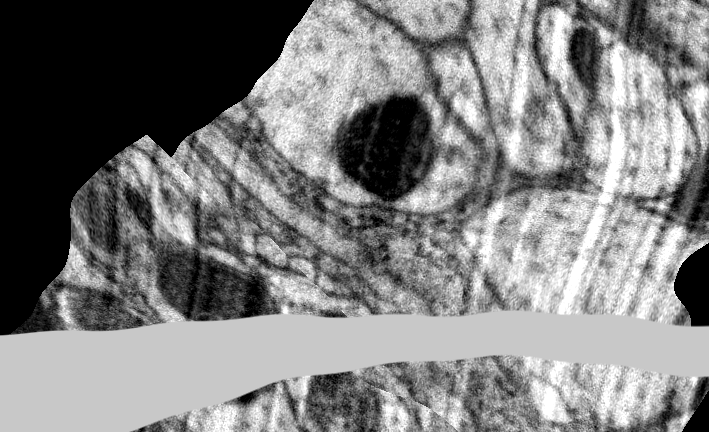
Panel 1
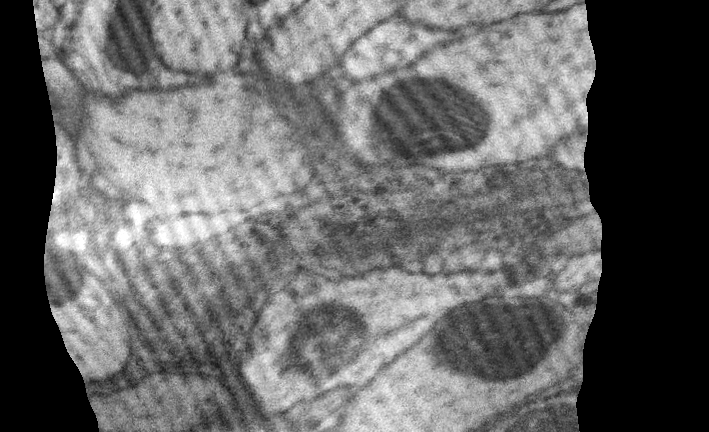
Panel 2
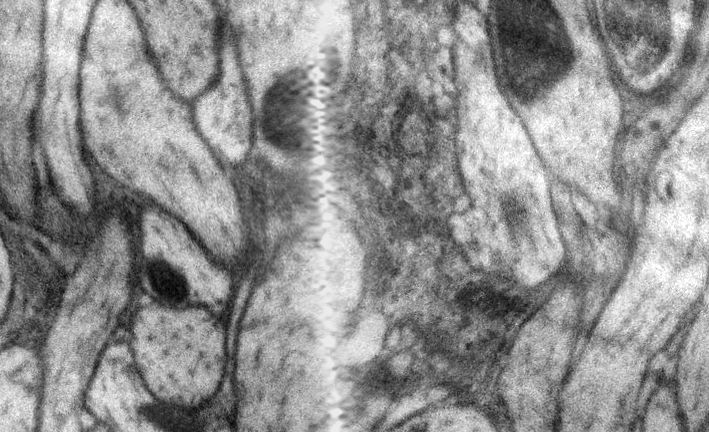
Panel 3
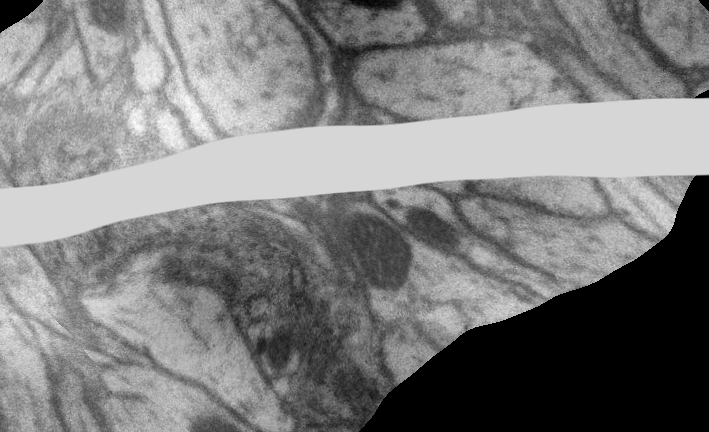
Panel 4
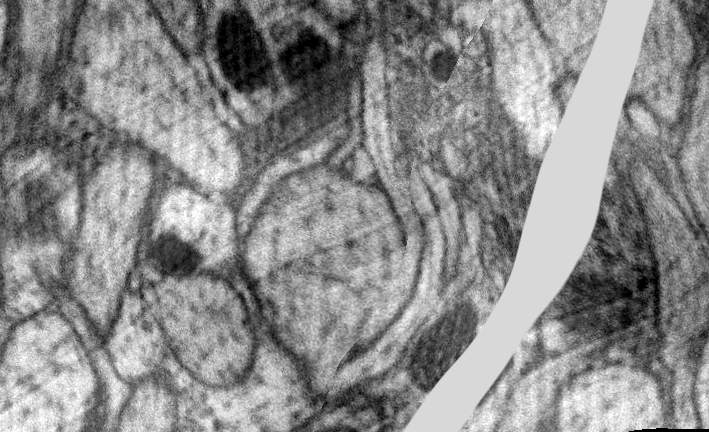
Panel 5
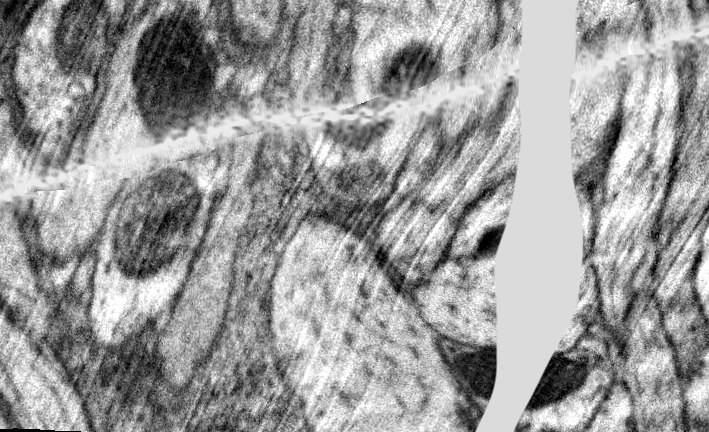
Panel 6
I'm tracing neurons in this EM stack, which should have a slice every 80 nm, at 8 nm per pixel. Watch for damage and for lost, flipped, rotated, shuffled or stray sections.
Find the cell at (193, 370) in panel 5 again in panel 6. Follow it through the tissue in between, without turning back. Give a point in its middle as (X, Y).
(474, 306)

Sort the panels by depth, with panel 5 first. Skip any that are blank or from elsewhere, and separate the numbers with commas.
5, 4, 3, 2, 1, 6

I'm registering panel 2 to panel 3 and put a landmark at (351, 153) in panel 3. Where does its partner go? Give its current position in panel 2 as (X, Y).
(366, 182)

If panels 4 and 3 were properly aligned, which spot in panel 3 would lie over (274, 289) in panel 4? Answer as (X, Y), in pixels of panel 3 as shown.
(425, 99)

